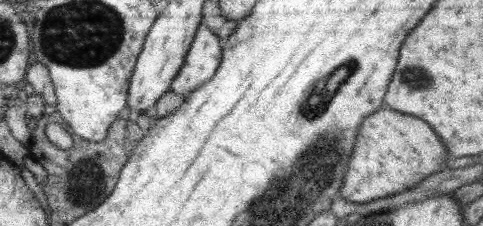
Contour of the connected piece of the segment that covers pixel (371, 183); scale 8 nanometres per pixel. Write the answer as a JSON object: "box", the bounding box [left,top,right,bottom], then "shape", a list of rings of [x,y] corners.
{"box":[339,108,450,203],"shape":[[[382,108],[363,120],[353,150],[339,195],[356,203],[378,200],[414,188],[427,176],[444,169],[450,157],[448,149],[424,120],[390,108]]]}

